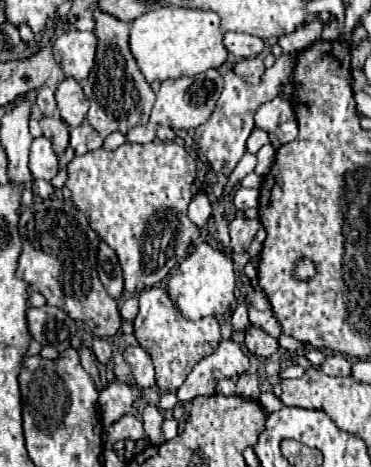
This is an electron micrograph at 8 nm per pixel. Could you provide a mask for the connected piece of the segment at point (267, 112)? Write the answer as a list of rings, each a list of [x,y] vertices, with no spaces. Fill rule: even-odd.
[[[273,99],[273,101],[269,101],[269,103],[265,103],[265,105],[261,105],[257,109],[257,113],[255,113],[255,127],[269,133],[271,143],[275,147],[275,150],[277,150],[281,147],[281,143],[279,143],[275,135],[275,129],[281,123],[289,121],[289,119],[293,119],[293,107],[291,107],[291,103],[283,101],[283,99]]]

